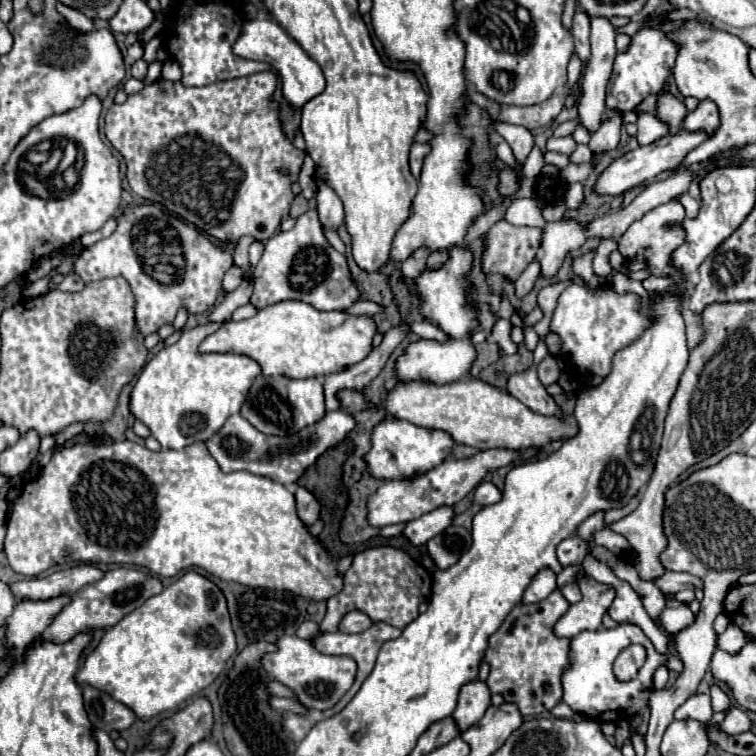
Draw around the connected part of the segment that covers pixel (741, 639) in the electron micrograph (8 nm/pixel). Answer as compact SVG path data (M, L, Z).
M729 624L727 630L723 634L717 634L717 648L729 652L729 654L737 654L741 652L741 648L749 642L749 636L745 632L741 632L735 624Z

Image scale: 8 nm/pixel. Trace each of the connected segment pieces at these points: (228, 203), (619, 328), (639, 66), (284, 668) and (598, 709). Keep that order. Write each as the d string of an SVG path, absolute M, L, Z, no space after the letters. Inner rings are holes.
M273 70L221 80L201 88L185 88L181 82L159 78L141 92L131 94L125 104L113 104L109 108L105 136L125 158L125 176L137 196L163 204L221 242L237 242L245 234L265 242L289 214L293 202L291 184L297 182L305 158L305 152L297 150L283 132L281 108L273 100L275 90L277 74Z
M571 284L559 296L551 320L551 332L557 332L561 336L567 362L571 362L575 368L587 368L595 376L607 376L613 354L631 344L649 324L651 318L639 308L639 296L621 296L609 288L592 291L584 286Z
M657 8L653 14L649 14L647 24L631 36L629 48L615 56L613 74L607 84L607 108L617 108L621 112L635 110L649 94L659 94L663 90L677 58L677 44L669 40L669 32L657 30L653 24L665 24L667 20L663 20L663 16L667 14L669 10L665 8Z
M283 636L277 642L277 652L265 654L261 658L265 670L279 680L283 686L293 690L297 694L297 700L305 708L317 708L317 710L327 710L333 708L345 692L351 688L355 674L357 674L357 664L349 660L349 656L329 656L313 648L311 640L303 640L299 636Z
M621 622L613 630L585 630L571 640L571 668L565 670L563 682L563 702L569 704L577 714L599 722L599 716L611 714L611 720L629 720L637 716L647 704L653 692L653 674L659 666L667 666L667 656L657 652L645 632L631 622ZM629 644L643 644L647 648L647 662L633 680L621 682L613 674L613 662L617 654Z

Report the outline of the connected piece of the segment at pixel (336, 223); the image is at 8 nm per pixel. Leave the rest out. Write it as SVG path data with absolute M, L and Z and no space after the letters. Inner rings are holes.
M319 182L319 190L317 190L315 198L317 198L317 210L319 210L321 224L329 230L337 230L345 220L343 204L341 204L339 196L325 182Z

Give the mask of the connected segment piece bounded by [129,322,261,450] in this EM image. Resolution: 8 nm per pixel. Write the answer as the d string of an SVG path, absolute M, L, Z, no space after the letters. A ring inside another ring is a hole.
M205 322L183 330L173 346L163 348L145 364L131 390L131 412L149 426L151 436L157 438L163 448L181 450L213 436L231 414L239 412L253 380L261 374L261 366L247 356L199 352L203 338L219 326L221 322Z

